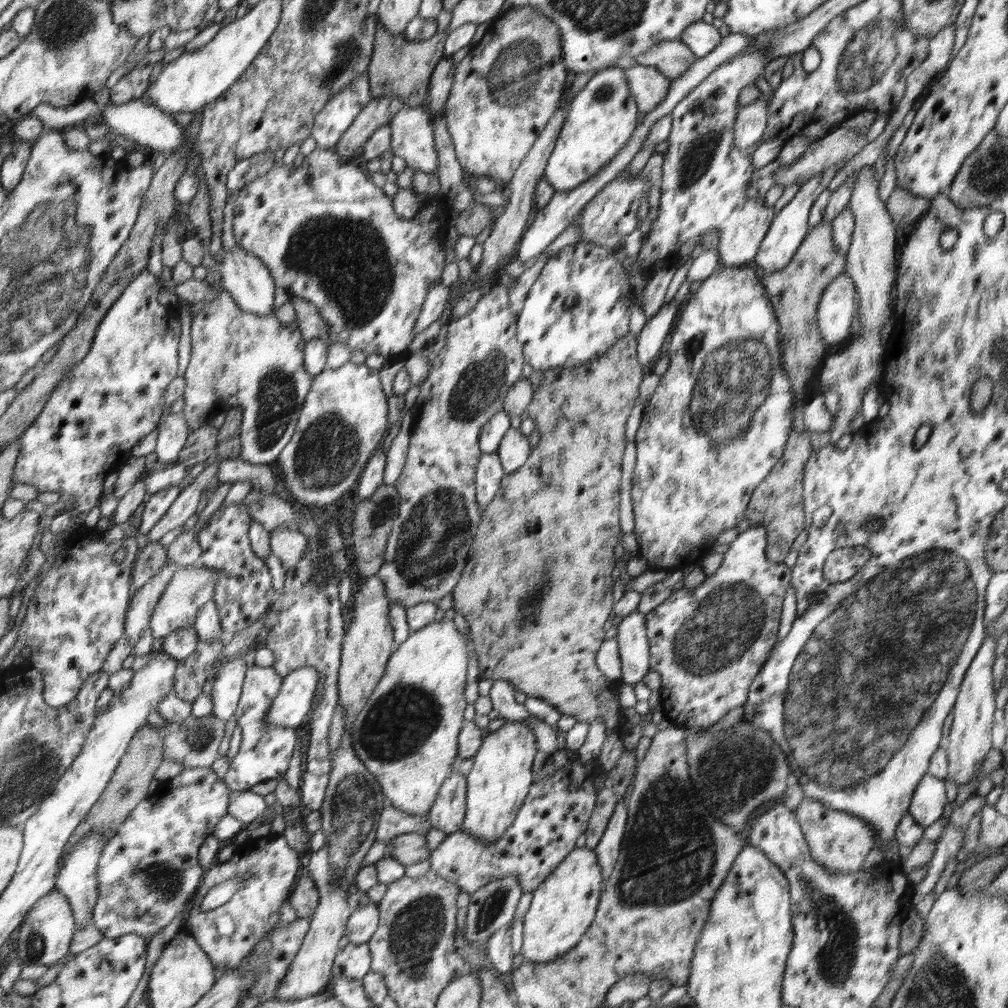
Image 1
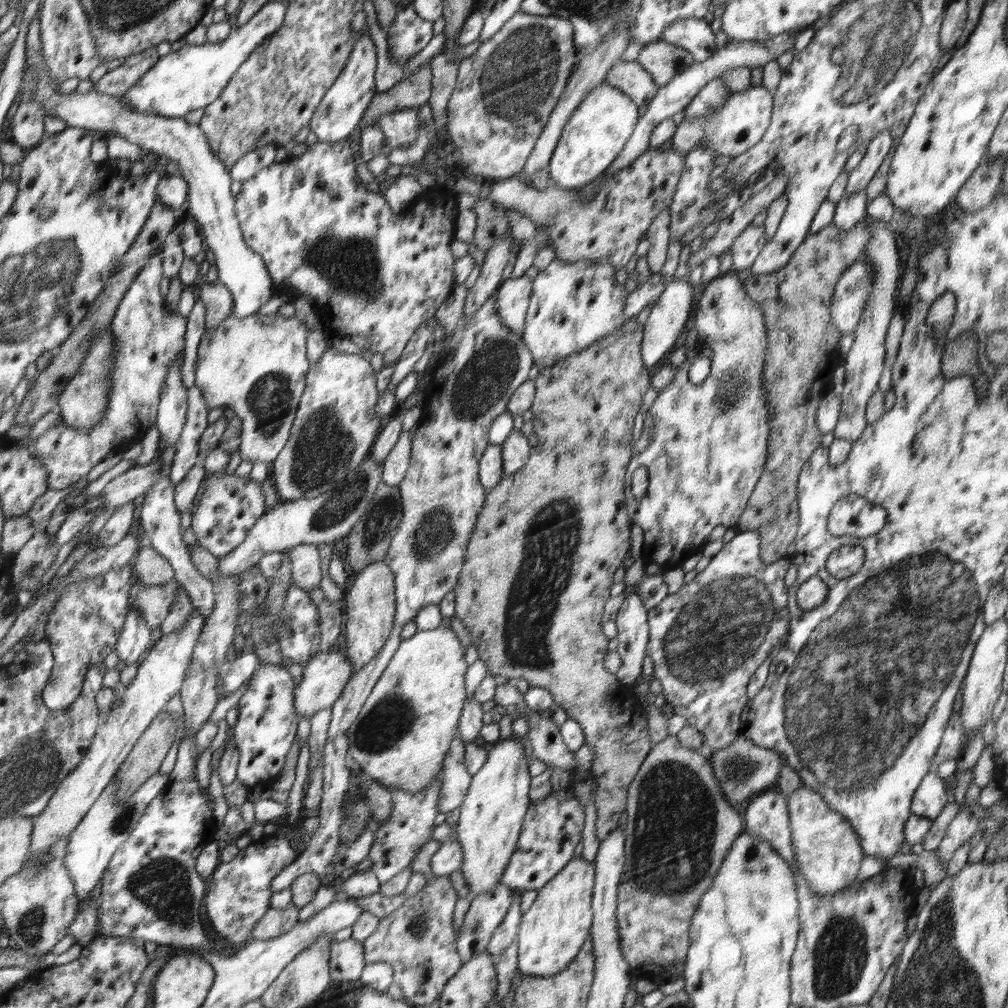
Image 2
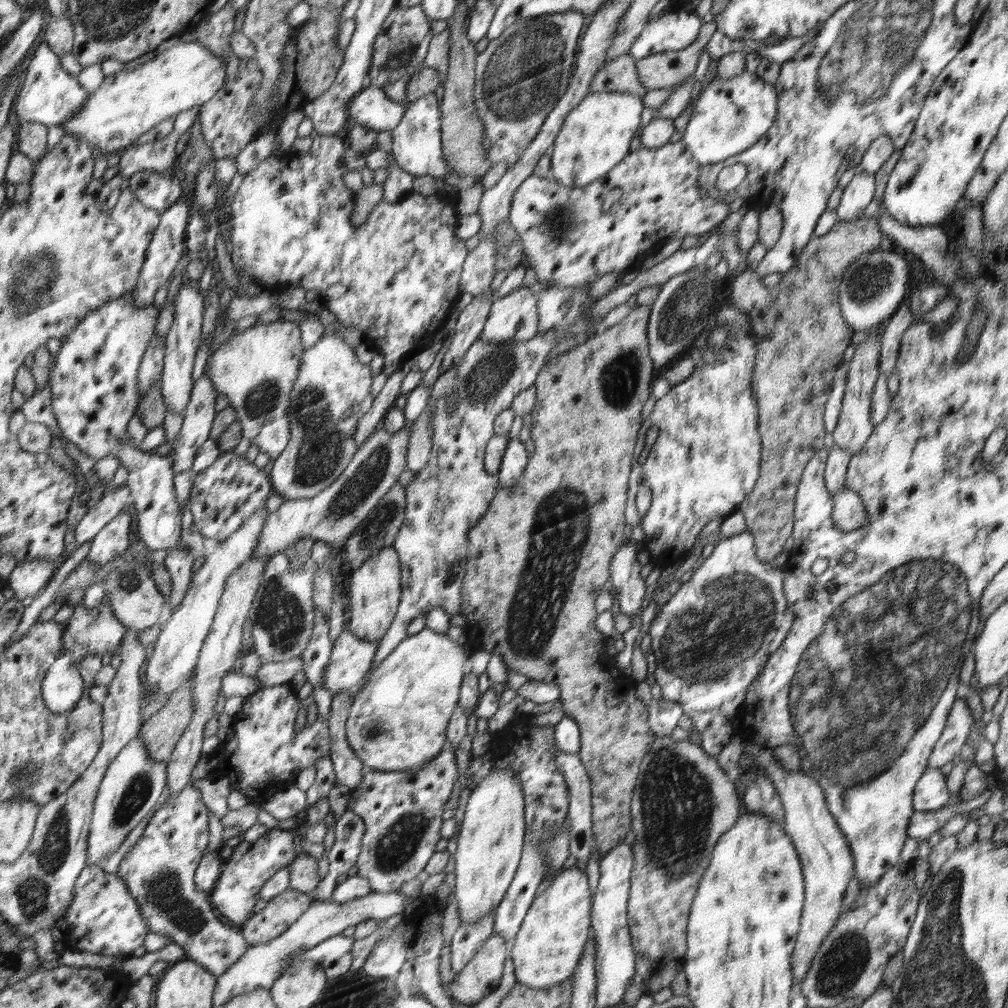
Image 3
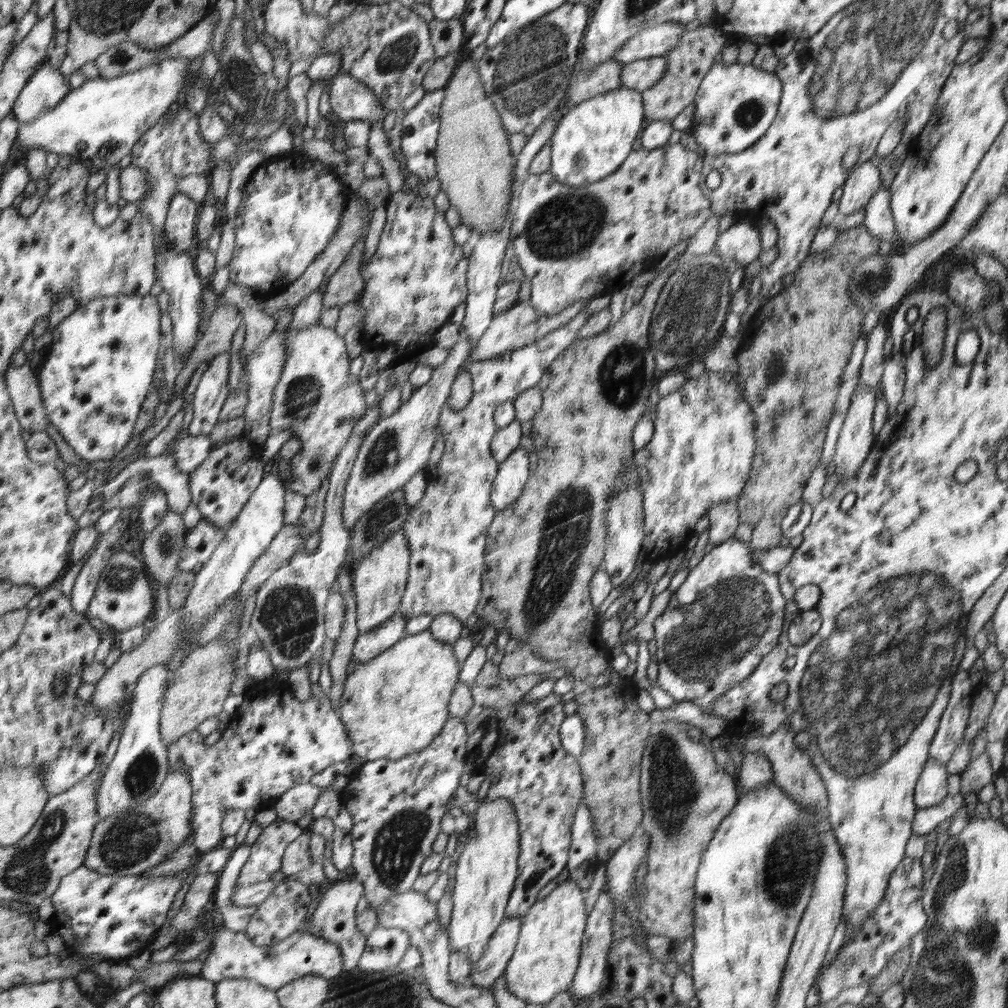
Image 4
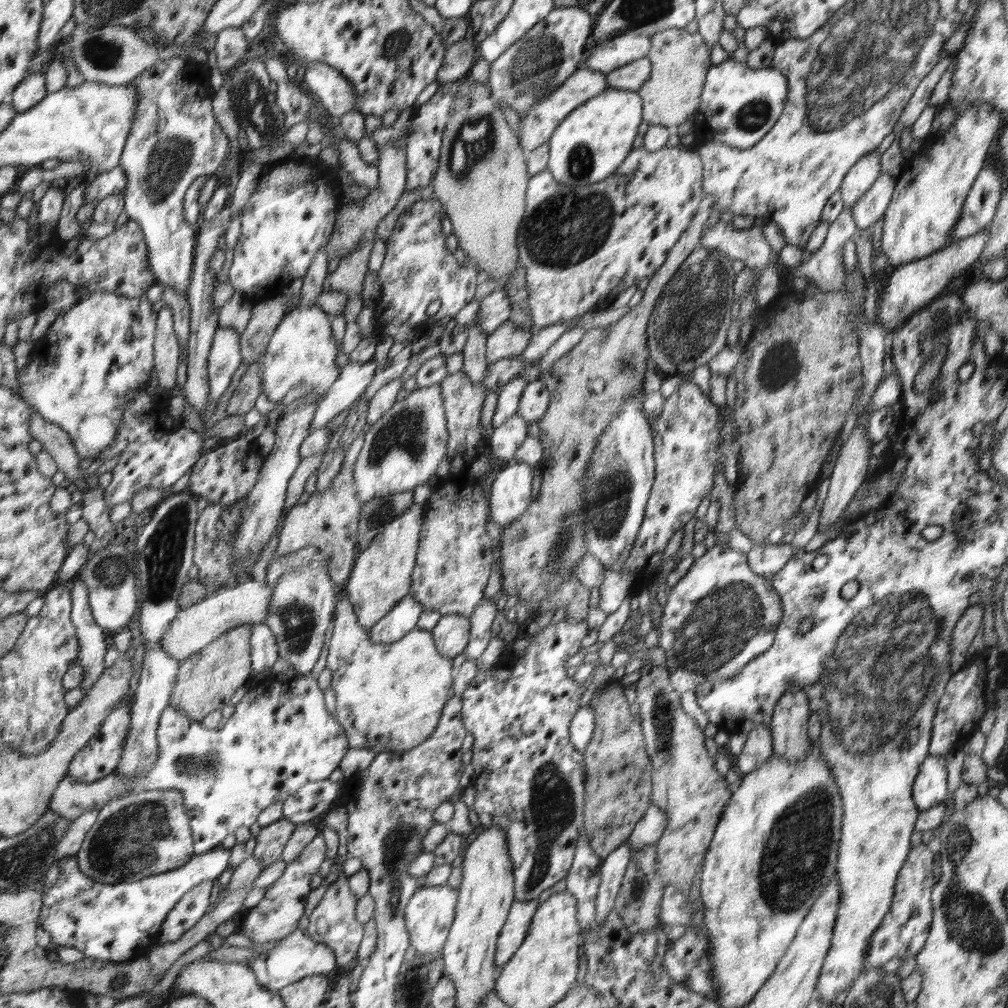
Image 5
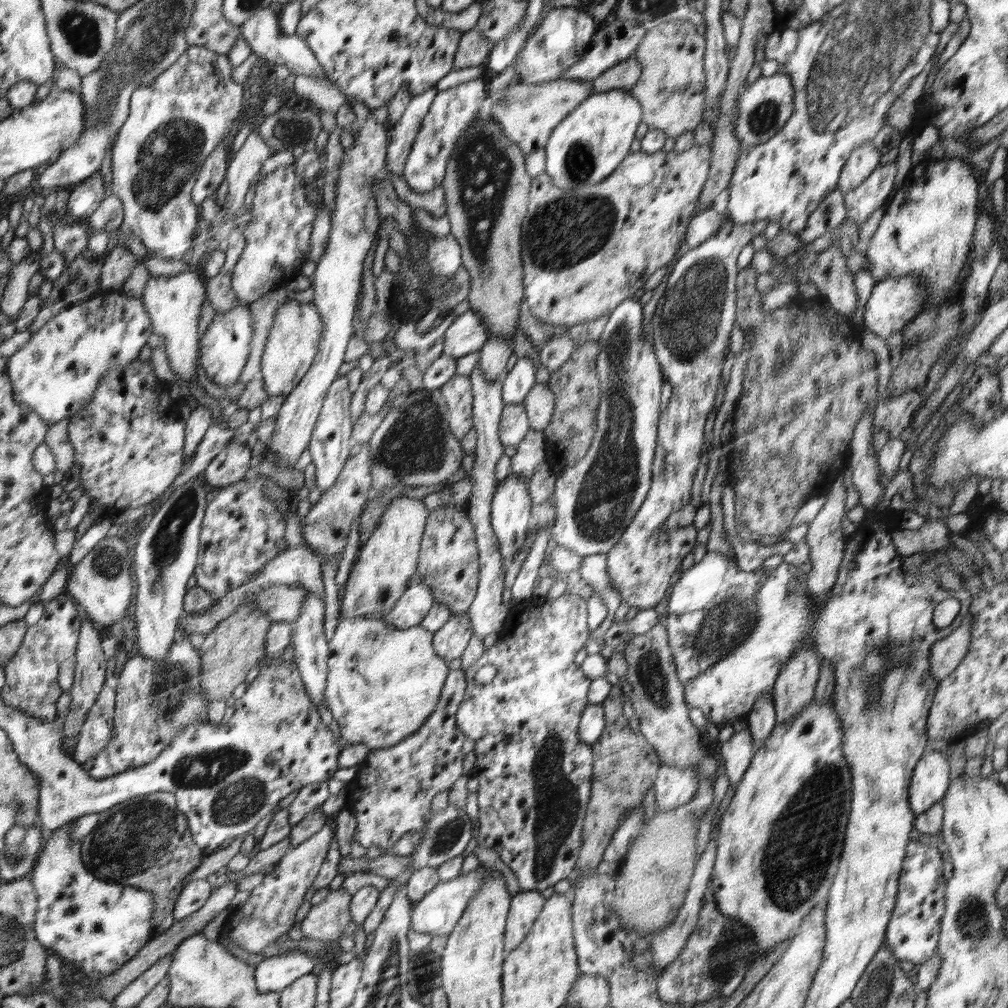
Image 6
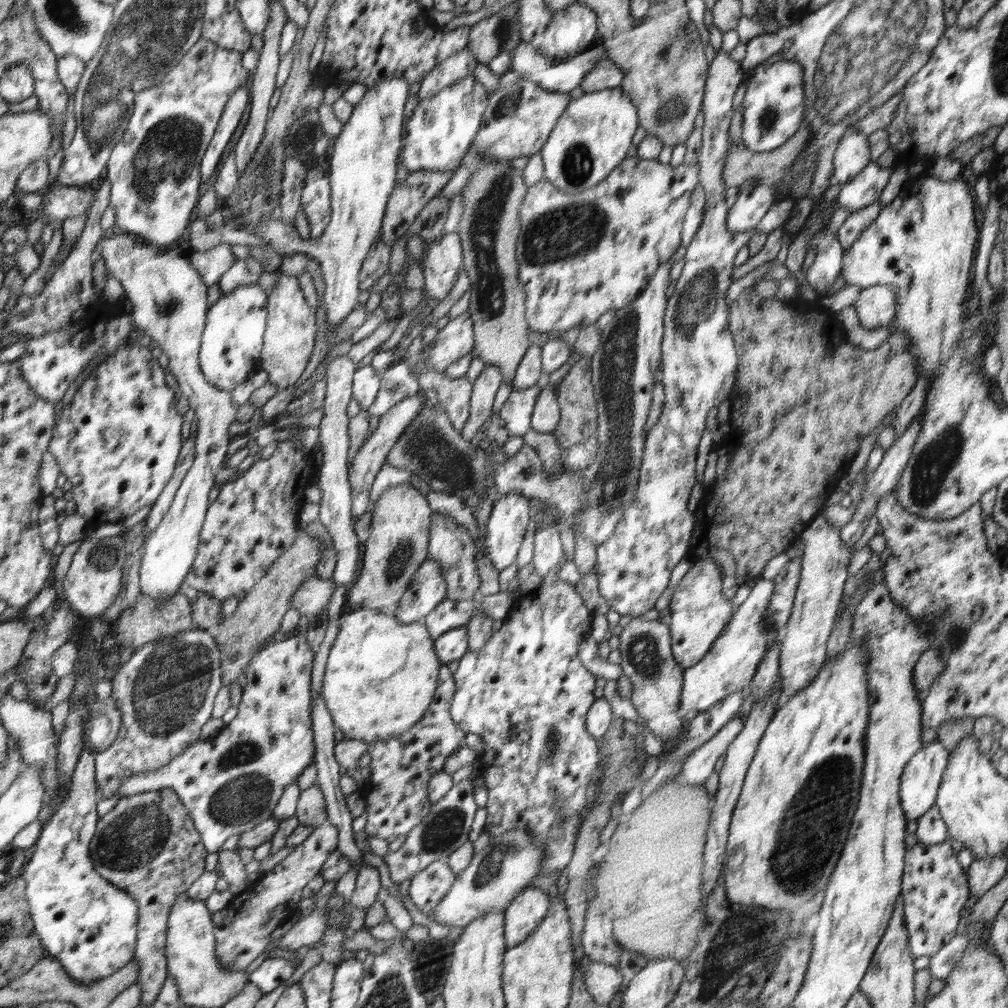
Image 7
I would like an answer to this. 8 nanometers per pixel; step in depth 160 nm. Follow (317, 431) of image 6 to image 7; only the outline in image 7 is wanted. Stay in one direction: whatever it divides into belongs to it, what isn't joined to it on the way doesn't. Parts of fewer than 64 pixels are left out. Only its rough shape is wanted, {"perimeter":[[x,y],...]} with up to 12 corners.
{"perimeter":[[328,363],[318,428],[316,519],[336,550],[331,580],[354,580],[360,554],[350,511],[348,403],[357,363]]}

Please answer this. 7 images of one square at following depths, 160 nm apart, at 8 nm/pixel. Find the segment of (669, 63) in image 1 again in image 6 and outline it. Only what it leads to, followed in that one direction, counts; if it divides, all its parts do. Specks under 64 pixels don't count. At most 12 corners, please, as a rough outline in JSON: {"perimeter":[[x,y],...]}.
{"perimeter":[[631,57],[590,82],[592,93],[632,90],[640,62]]}

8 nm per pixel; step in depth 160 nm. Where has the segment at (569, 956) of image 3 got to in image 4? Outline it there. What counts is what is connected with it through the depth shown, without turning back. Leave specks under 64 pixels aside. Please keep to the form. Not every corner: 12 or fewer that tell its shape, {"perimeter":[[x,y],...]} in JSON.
{"perimeter":[[559,884],[522,917],[502,978],[532,1004],[568,991],[588,918]]}

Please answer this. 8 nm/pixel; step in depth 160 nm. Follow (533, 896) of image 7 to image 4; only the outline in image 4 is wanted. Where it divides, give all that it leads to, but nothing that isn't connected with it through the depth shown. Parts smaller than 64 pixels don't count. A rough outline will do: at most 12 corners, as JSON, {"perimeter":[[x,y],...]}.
{"perimeter":[[522,916],[504,919],[488,956],[469,970],[470,986],[502,978],[522,932]]}

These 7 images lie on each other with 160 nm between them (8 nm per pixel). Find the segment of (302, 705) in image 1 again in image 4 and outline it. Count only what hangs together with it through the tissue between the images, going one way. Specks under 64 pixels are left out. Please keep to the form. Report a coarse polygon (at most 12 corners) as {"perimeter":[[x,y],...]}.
{"perimeter":[[396,613],[359,633],[351,660],[364,664],[401,639],[408,618]]}

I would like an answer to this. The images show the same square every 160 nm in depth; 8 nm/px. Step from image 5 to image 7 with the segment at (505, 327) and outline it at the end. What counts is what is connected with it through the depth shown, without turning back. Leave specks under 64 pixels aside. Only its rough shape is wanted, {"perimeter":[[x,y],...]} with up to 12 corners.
{"perimeter":[[485,365],[471,394],[463,436],[471,441],[491,416],[500,369]]}

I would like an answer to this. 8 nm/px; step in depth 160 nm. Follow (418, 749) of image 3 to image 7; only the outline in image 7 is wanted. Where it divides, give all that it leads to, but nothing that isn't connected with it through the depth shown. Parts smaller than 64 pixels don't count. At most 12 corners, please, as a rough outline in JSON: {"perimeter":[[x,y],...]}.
{"perimeter":[[345,614],[321,692],[346,739],[422,718],[440,662],[423,621]]}

